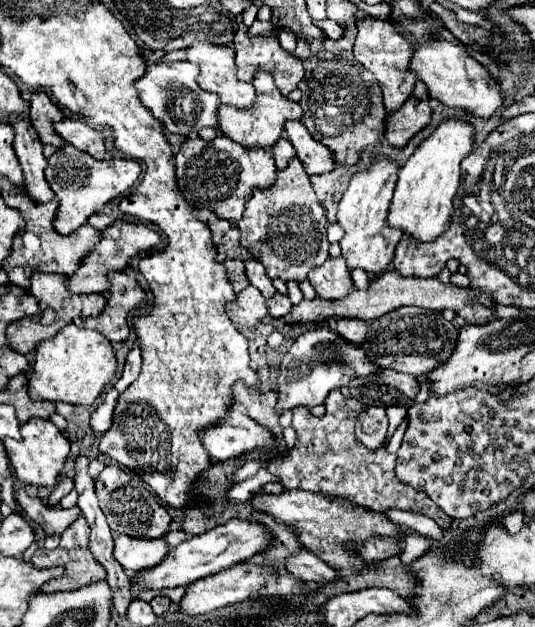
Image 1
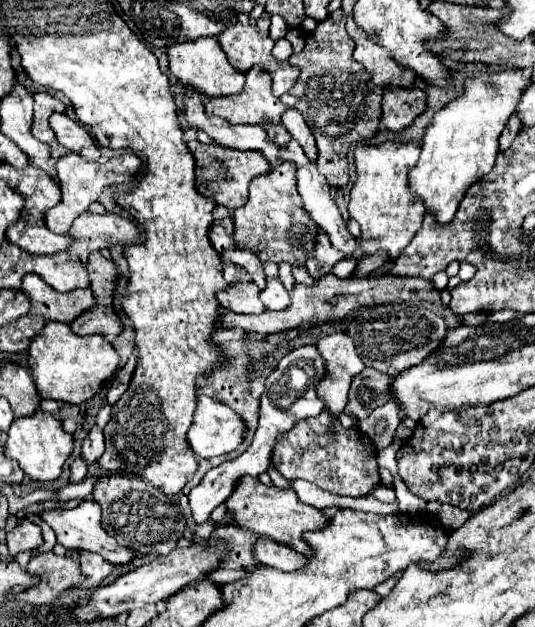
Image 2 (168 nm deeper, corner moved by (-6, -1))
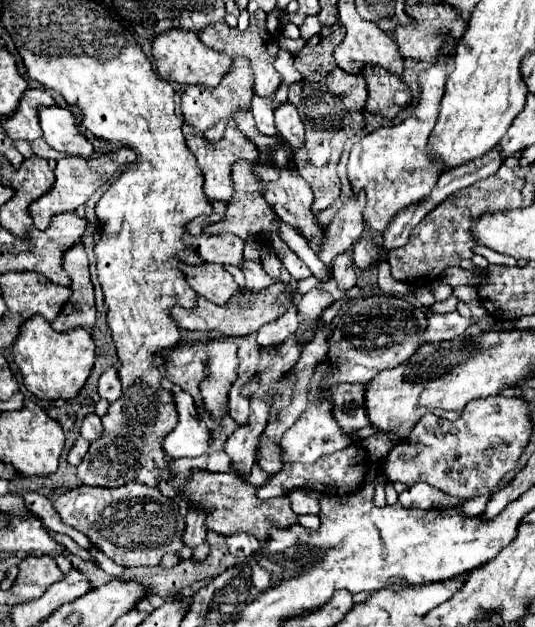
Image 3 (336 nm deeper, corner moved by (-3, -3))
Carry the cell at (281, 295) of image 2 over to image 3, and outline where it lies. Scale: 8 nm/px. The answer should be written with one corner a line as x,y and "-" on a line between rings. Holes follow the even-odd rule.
244,261
244,267
242,267
244,275
246,275
246,289
250,293
260,293
264,291
266,287
270,287
274,283
274,279
262,269
260,263
252,263
252,261

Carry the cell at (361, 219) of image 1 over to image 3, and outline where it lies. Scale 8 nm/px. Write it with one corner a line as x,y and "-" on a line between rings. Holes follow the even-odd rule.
444,51
444,55
438,59
436,65
420,73
418,107
410,117
406,117
396,127
372,131
370,135
362,137
360,143
356,143
350,151
348,179
356,195
360,195
360,191
364,191
366,195
364,223
374,233
382,235
390,227
392,219
400,209
424,201
424,197
432,191
432,187
440,177
440,169
442,169
440,161
432,161
428,157
426,143
436,123
436,115
440,111
440,99
444,95
444,83
448,75
446,65
448,65
448,51

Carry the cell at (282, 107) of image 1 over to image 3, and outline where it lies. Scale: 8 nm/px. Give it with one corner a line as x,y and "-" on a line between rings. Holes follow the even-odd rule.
238,57
232,63
232,73
218,87
214,87
214,89
206,89
206,87
200,87
200,85
186,87
186,91
182,95
182,113
184,113
184,119
186,119
188,125
196,127
198,131
208,131
220,121
232,123
234,115
238,111
250,109
252,97
254,97
254,91
252,91
252,67
250,67
248,59

